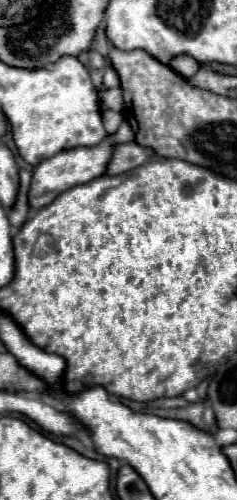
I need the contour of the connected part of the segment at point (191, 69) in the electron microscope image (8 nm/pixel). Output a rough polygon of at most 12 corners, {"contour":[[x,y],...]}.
{"contour":[[179,56],[171,62],[177,74],[189,78],[199,70],[193,58]]}

